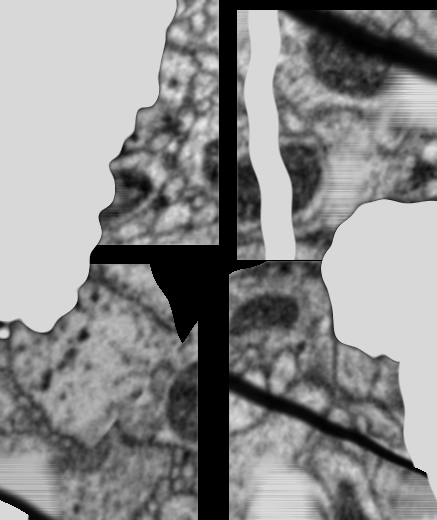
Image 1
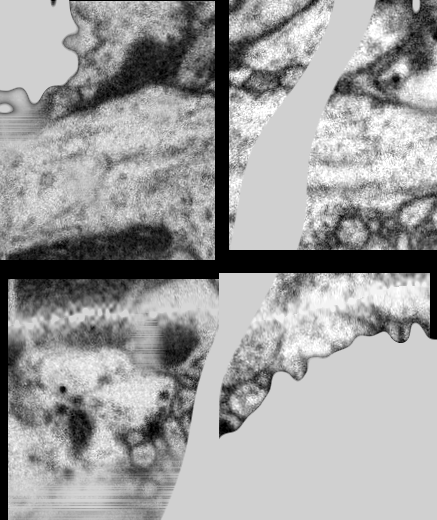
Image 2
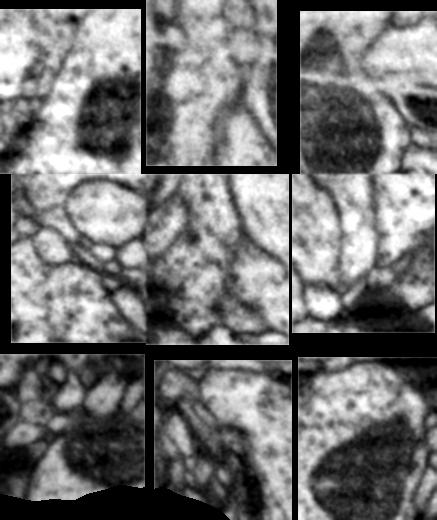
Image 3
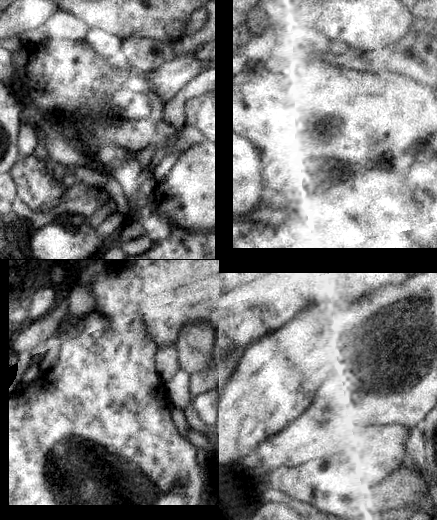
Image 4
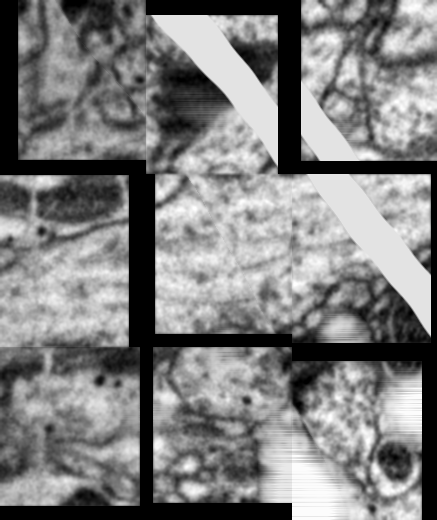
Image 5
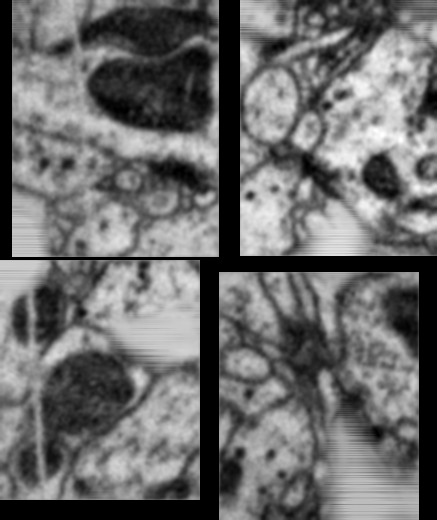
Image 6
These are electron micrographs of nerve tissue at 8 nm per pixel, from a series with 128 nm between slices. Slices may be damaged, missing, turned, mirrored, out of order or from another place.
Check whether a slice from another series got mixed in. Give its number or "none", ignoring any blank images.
1

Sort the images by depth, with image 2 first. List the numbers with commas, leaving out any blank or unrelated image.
2, 5, 4, 3, 6

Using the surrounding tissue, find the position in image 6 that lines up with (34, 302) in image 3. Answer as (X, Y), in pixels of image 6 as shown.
(371, 145)

